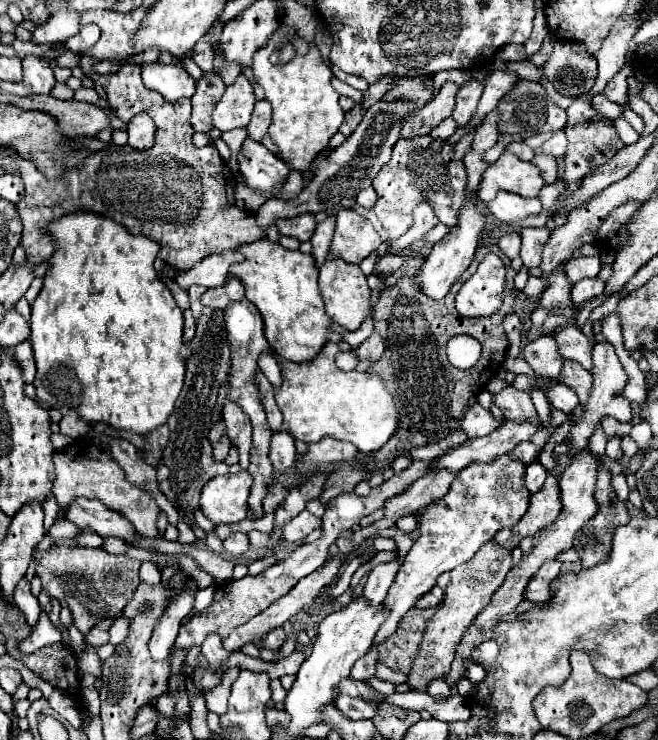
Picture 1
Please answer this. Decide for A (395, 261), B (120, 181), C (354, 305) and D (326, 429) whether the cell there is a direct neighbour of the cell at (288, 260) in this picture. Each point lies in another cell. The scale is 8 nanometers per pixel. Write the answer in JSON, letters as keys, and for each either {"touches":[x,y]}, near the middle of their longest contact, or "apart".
{"A":"apart","B":{"touches":[250,242]},"C":{"touches":[322,297]},"D":{"touches":[307,361]}}

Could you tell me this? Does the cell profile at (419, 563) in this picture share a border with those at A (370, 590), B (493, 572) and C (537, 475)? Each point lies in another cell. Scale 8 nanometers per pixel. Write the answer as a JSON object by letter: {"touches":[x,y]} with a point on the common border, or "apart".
{"A":{"touches":[391,585]},"B":{"touches":[471,557]},"C":{"touches":[524,480]}}

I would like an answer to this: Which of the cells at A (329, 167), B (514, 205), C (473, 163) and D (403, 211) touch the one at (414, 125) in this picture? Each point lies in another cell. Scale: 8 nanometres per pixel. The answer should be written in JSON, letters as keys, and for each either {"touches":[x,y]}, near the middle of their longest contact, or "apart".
{"A":{"touches":[402,120]},"B":"apart","C":"apart","D":{"touches":[414,136]}}

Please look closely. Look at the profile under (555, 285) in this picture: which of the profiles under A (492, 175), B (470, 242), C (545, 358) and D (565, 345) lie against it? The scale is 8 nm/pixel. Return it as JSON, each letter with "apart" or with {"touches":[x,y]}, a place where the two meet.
{"A":"apart","B":"apart","C":"apart","D":"apart"}

